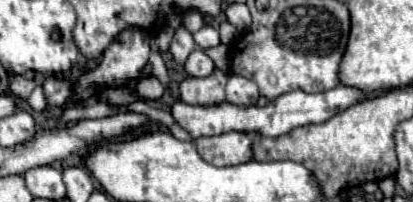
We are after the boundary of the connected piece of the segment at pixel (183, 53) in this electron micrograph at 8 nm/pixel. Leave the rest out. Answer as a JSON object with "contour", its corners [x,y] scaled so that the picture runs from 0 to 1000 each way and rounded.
{"contour":[[[438,129],[424,178],[419,178],[419,208],[414,208],[414,267],[419,287],[433,307],[433,317],[448,317],[453,277],[472,248],[472,208],[467,208],[467,178]]]}

